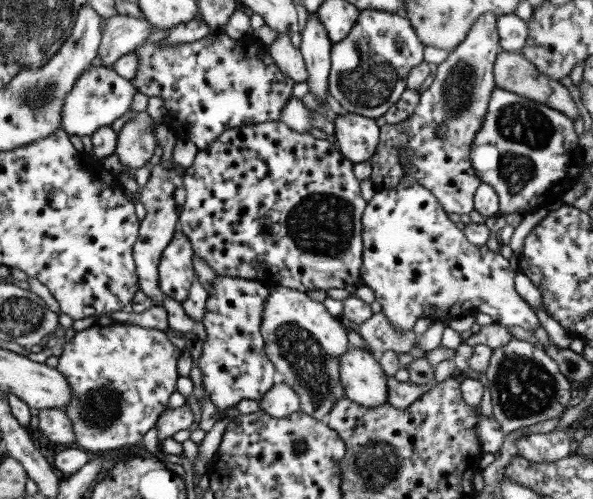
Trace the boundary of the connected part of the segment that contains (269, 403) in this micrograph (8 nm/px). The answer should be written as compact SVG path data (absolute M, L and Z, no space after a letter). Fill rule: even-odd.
M283 382L273 384L261 397L259 409L274 418L282 418L298 411L298 397Z

